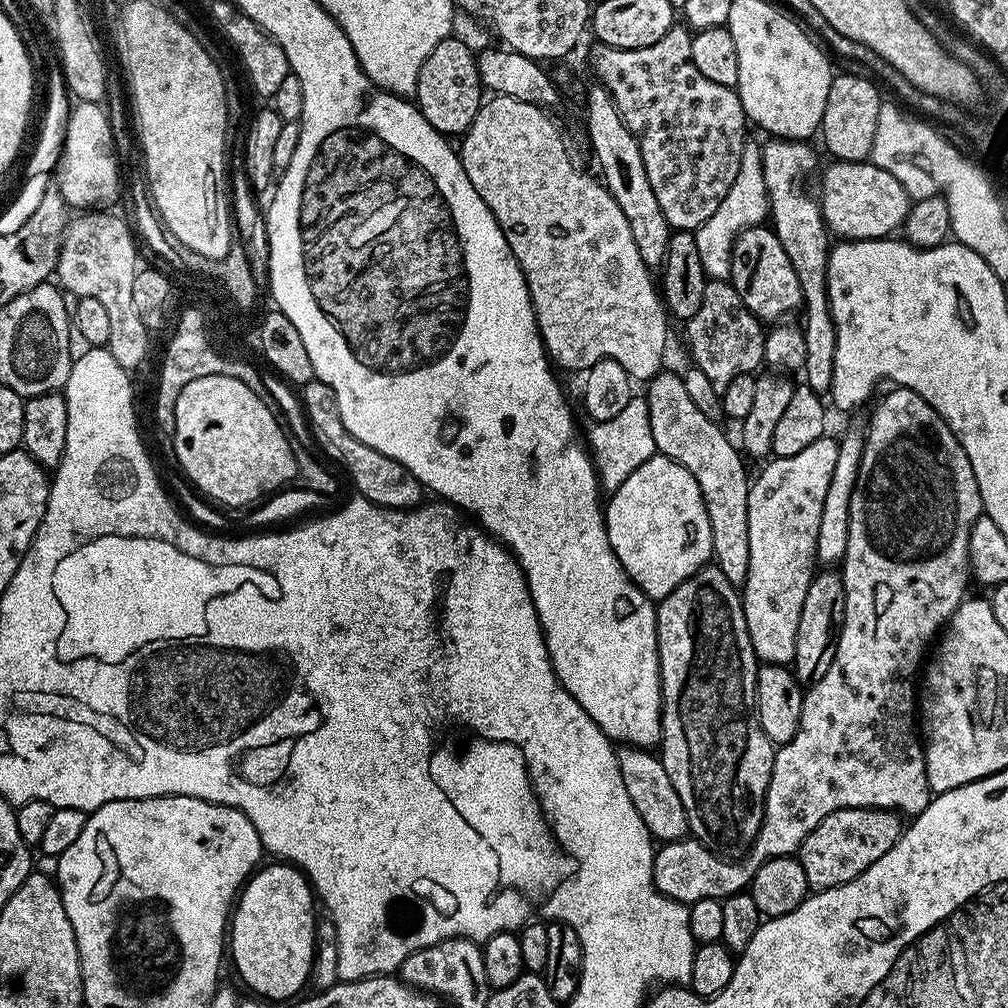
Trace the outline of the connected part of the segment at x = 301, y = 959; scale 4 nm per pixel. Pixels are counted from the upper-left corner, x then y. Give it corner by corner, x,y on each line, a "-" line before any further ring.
272,862
269,868
261,867
243,885
234,911
230,916
230,960
236,963
240,976
253,988
257,997
268,1000
291,1001
296,991
310,980
312,957
316,950
318,915
312,909
314,889
307,876
288,862

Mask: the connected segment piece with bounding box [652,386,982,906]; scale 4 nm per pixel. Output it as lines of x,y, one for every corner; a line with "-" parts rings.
896,386
891,390
893,392
888,392
881,398
880,405
872,412
872,421
869,422
868,428
866,427
862,462
858,466
854,494
850,494
850,534
846,537
846,552
842,561
844,621
840,627
840,637
836,640
834,662
830,662
830,670
822,674
818,683
811,685
805,691
802,718
798,722
798,730
794,738
790,738
788,744
781,744
775,749
776,757
770,774
770,786
766,790
764,799
764,821
758,830
755,842
747,853
739,858
725,858
711,852
705,844
701,844
695,838
669,840
655,849
652,858
652,881
656,891
661,892
666,898
674,898
680,904
691,906
700,899
716,899
723,902
728,896
743,893
751,885
754,874
767,860
775,856
790,856
799,853
800,843
812,833
814,826
818,826
818,822
822,822
822,818
834,814
834,810
886,808
897,814
903,814
905,817
908,815
908,818
914,818
922,810
926,810
930,799
930,789
926,778
924,744
918,735
918,673
921,671
922,661
930,645
937,639
938,633
954,614
954,610
966,599
967,592
964,591
968,588
968,580
970,584
968,562
970,530
982,514
982,505
978,482
970,466
970,458
966,458
966,450
958,442
958,438
954,438
950,426
946,426
942,417
922,397
911,392
909,388

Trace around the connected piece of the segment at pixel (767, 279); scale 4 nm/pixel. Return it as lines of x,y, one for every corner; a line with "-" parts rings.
768,226
747,228
736,235
732,244
730,283
734,290
738,290
746,310
750,310
750,314
757,316
761,322
783,321
804,303
798,274
794,274
794,266
790,266
790,258
786,250
782,250
782,242
778,242
775,232

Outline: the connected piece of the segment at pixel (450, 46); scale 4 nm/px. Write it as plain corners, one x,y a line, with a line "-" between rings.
456,34
445,36
432,46
430,58
426,58
426,62
422,62
418,70
418,82
414,93
414,103
426,118
426,122
430,122
430,126
434,126
434,130
438,130
445,138
463,137
468,127
474,122
476,115
480,113
482,103
480,71
476,65
477,53
475,51
472,53
471,46
466,41
459,40
458,36

